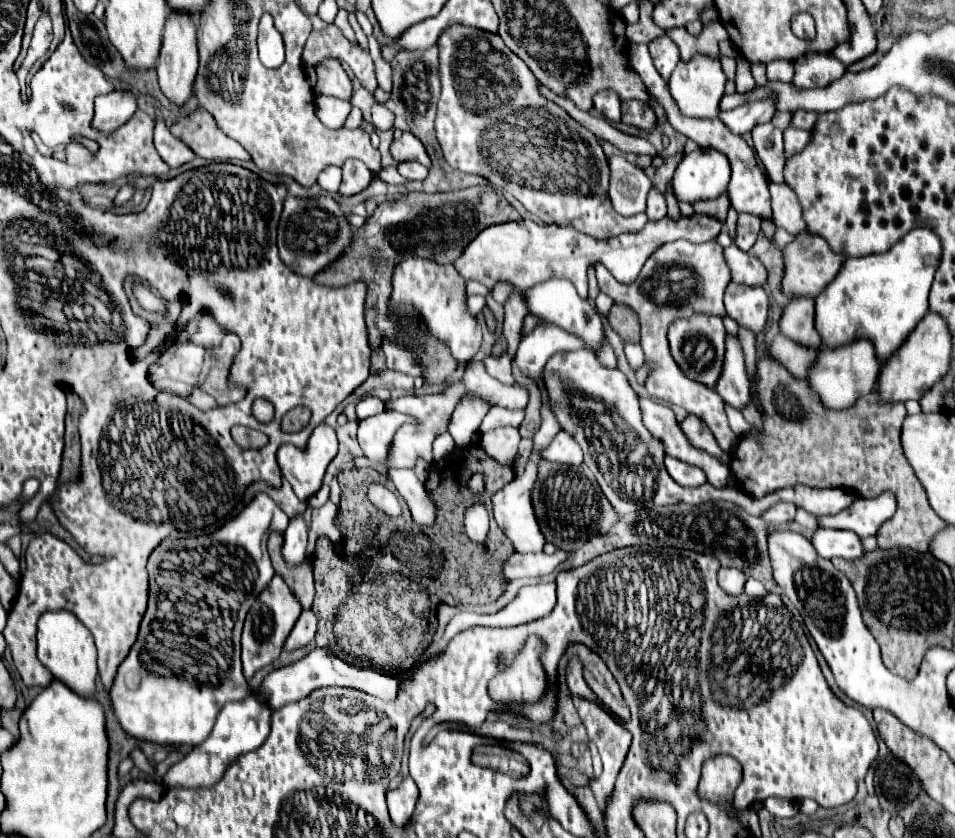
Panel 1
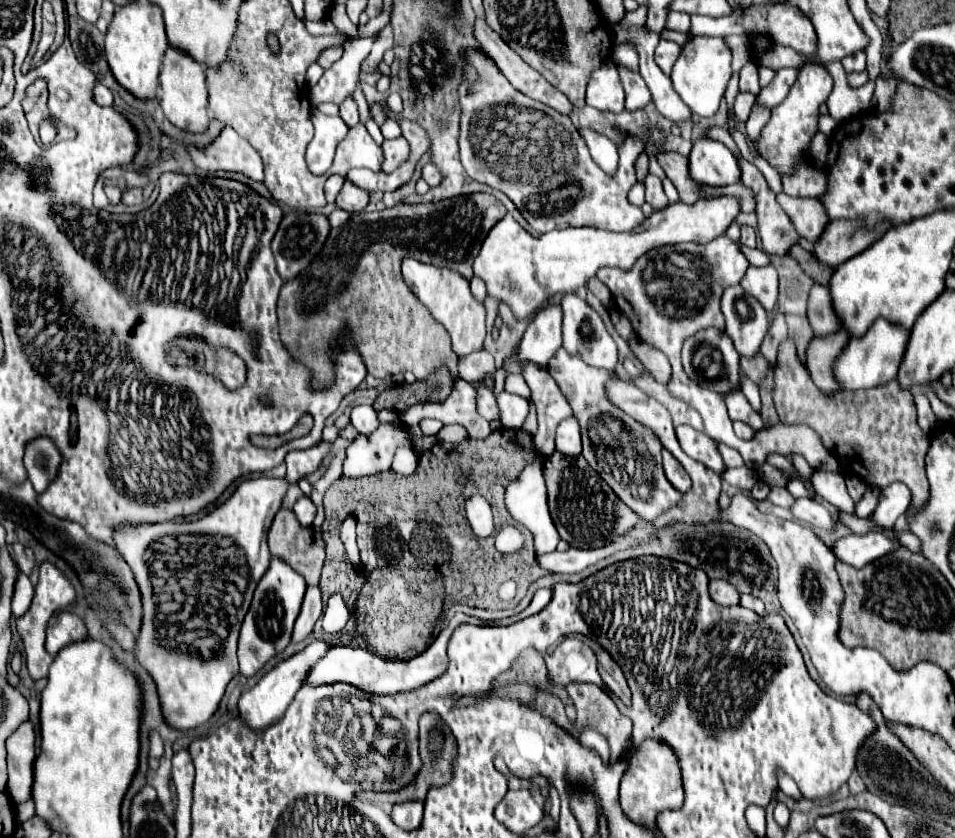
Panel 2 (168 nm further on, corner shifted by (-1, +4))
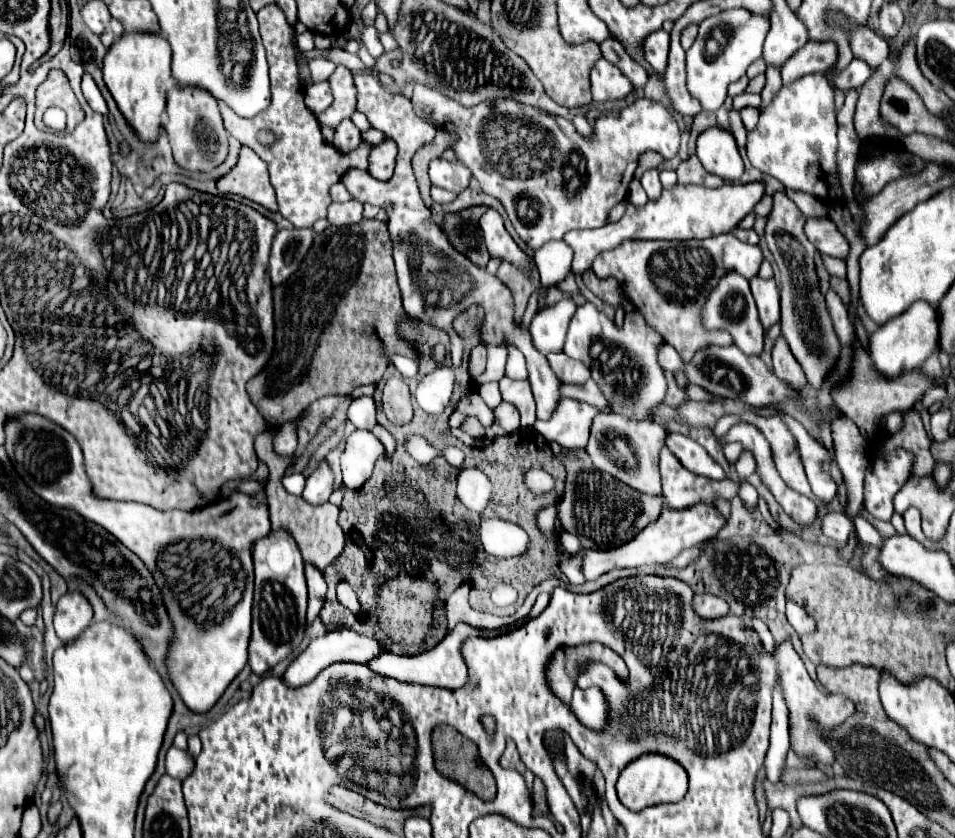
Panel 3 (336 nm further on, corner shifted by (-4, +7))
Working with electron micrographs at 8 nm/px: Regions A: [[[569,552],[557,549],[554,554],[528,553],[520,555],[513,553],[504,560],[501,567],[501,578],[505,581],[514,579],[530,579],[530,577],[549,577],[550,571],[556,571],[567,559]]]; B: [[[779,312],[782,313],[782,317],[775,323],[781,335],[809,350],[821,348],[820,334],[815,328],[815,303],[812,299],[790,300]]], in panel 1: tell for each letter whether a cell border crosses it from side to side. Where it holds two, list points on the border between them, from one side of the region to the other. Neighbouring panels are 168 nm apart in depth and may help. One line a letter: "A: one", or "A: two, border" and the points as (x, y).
A: one
B: one

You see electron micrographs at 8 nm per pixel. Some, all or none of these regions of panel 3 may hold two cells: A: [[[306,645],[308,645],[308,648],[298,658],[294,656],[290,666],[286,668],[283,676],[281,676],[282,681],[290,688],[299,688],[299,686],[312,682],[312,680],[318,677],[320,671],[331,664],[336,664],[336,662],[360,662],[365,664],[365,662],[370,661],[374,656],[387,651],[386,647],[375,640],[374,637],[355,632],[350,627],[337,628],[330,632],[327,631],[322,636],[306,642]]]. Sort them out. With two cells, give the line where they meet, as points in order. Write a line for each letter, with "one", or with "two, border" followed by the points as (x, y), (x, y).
A: one

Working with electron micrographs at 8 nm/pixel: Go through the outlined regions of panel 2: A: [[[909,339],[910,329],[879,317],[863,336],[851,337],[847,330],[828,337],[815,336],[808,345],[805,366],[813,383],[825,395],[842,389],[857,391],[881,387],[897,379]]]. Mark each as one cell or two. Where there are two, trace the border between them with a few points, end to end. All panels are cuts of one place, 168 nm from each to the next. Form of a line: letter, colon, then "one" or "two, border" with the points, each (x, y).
A: two, border (851, 337), (835, 362), (835, 377), (842, 388)

